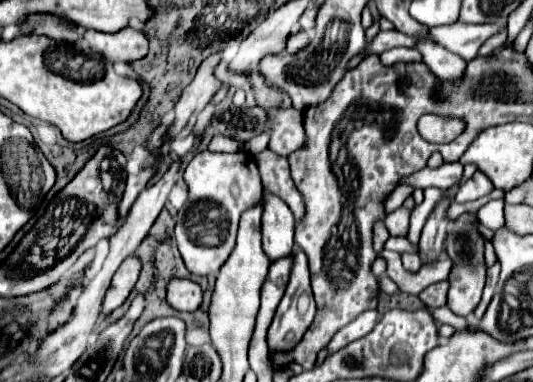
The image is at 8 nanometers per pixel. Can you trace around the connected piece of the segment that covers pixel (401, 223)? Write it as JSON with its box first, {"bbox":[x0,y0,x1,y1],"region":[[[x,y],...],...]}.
{"bbox":[385,206,411,236],"region":[[[401,206],[395,212],[385,216],[385,226],[387,226],[391,236],[401,236],[401,234],[405,236],[407,234],[407,230],[409,230],[409,214],[411,214],[411,210],[405,210]]]}

